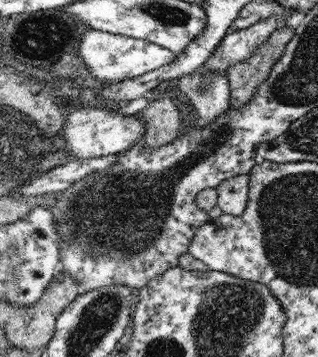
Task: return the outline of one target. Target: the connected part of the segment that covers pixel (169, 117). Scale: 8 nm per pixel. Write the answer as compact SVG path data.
M161 93L160 97L148 96L148 105L134 115L147 122L147 129L143 136L145 146L148 148L160 148L174 140L182 129L182 117L180 111L172 101L172 95Z

